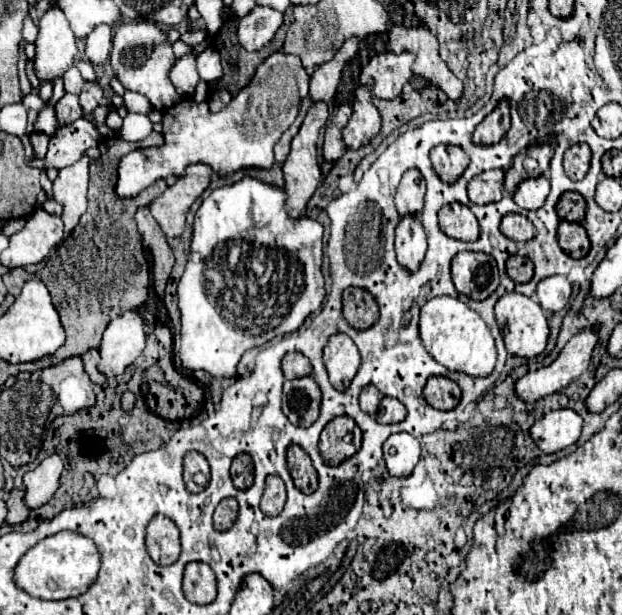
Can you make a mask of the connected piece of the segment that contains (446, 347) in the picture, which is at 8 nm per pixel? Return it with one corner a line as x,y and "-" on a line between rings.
451,296
431,298
421,308
421,322
419,322
421,340
427,352
445,368
465,372
471,376
489,376
489,372
493,372
495,368
495,358
497,358
495,340
487,324
481,320
481,316
477,316
477,312
471,308
465,314
465,306
467,306
465,302

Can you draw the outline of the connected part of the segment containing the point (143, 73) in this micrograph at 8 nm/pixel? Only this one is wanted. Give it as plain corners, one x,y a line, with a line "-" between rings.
127,22
115,30
111,50
111,66
115,76
127,90
147,96
153,108
159,112
171,108
173,104
177,104
177,100
181,100
181,96
175,92
175,86
167,76
173,64
175,54
171,50
171,44
167,42
167,34
153,22

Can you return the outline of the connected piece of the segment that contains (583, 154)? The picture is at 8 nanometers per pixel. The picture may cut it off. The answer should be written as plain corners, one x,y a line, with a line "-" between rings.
587,144
571,146
563,156
563,168
571,180
581,180
589,170
589,162
591,162
591,150

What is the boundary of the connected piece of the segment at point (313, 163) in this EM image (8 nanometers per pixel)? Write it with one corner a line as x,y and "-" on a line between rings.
313,102
303,124
301,130
297,132
297,136
291,142
291,152
283,164
283,178
285,178
285,194
287,194
287,212
291,218
301,218
305,212
305,206
309,202
309,198
313,196
313,192
317,190
317,186
321,184
321,168
317,164
317,138
321,128
327,122
327,104
325,102

